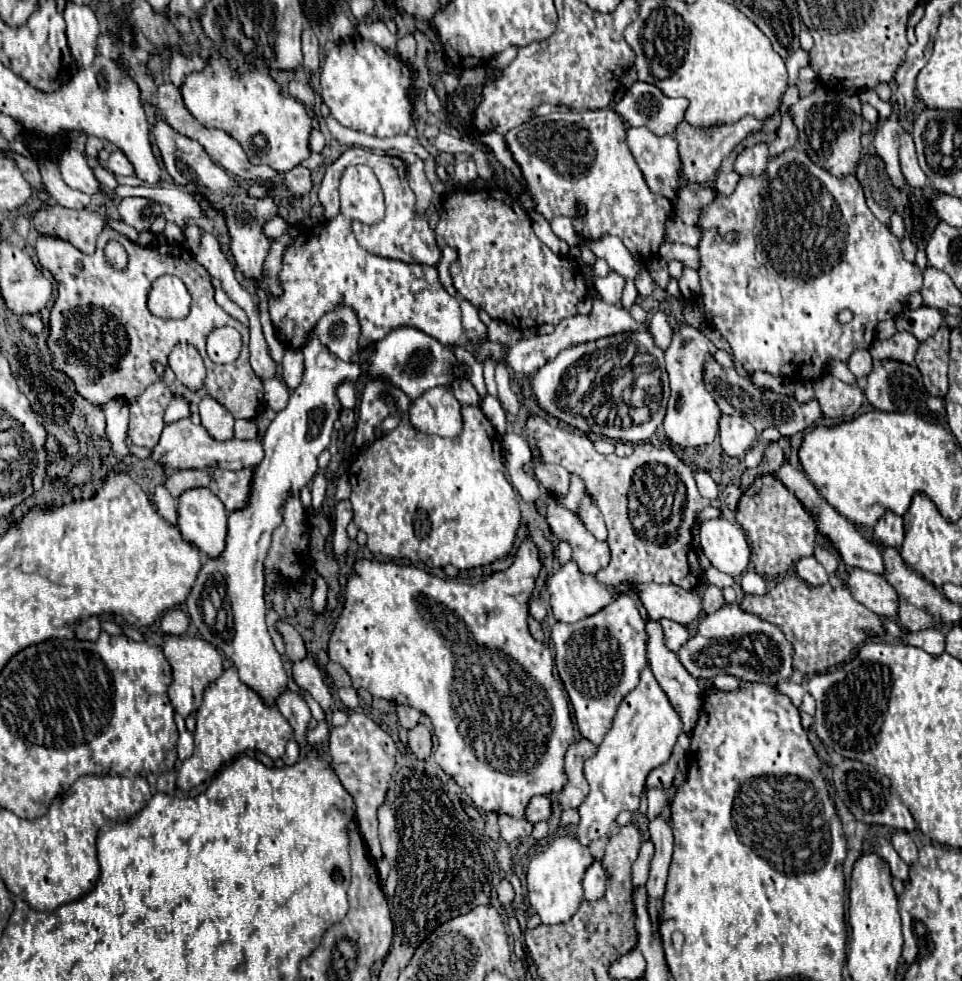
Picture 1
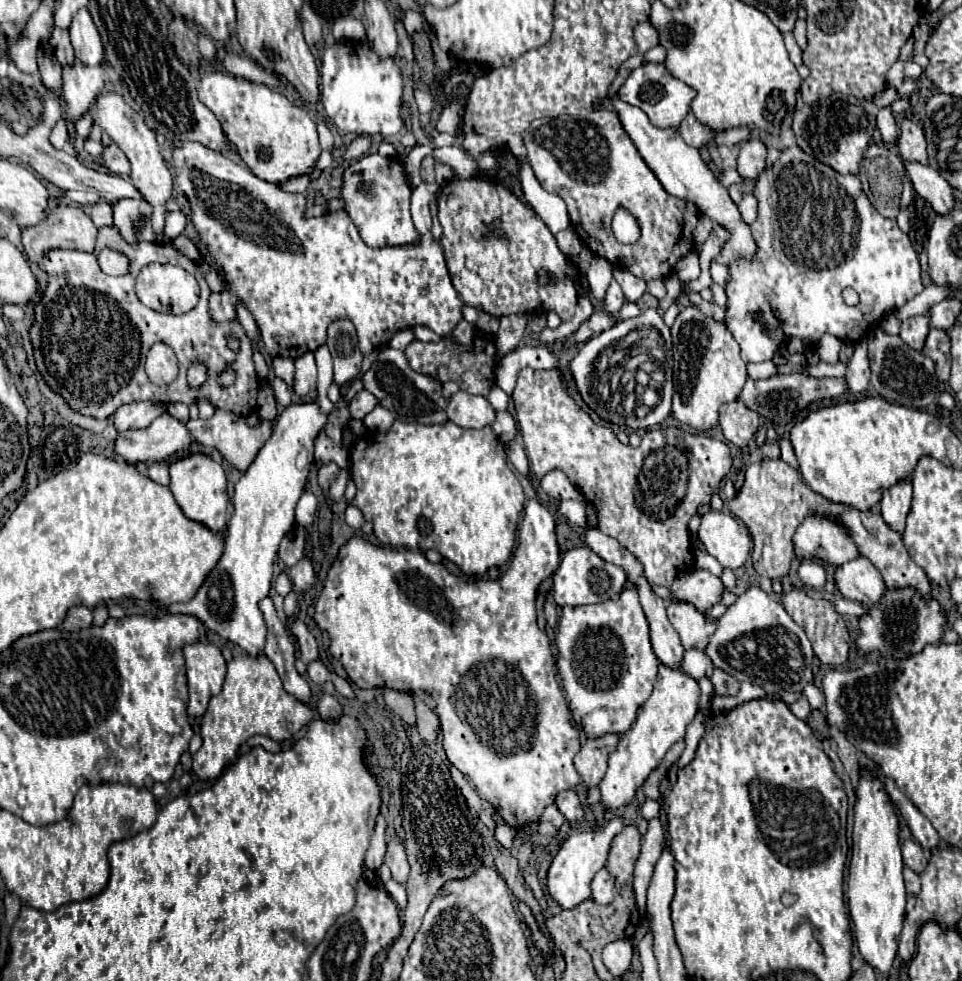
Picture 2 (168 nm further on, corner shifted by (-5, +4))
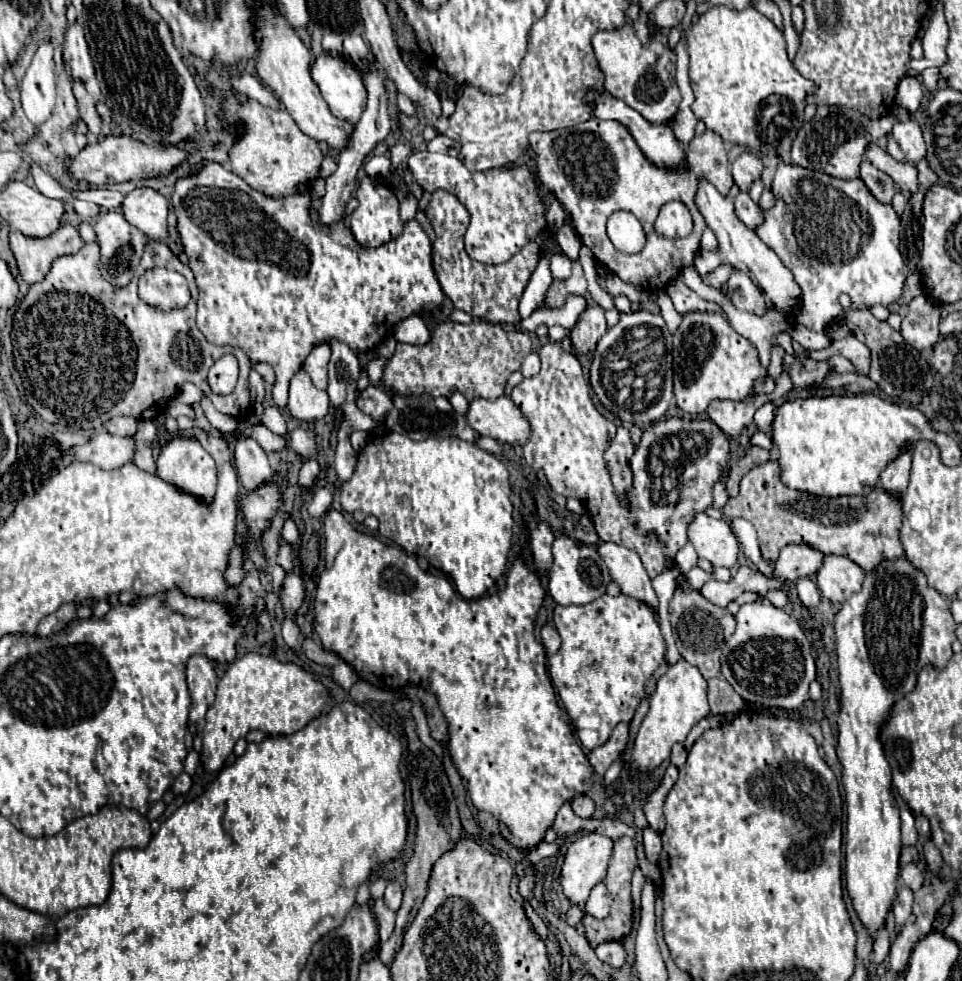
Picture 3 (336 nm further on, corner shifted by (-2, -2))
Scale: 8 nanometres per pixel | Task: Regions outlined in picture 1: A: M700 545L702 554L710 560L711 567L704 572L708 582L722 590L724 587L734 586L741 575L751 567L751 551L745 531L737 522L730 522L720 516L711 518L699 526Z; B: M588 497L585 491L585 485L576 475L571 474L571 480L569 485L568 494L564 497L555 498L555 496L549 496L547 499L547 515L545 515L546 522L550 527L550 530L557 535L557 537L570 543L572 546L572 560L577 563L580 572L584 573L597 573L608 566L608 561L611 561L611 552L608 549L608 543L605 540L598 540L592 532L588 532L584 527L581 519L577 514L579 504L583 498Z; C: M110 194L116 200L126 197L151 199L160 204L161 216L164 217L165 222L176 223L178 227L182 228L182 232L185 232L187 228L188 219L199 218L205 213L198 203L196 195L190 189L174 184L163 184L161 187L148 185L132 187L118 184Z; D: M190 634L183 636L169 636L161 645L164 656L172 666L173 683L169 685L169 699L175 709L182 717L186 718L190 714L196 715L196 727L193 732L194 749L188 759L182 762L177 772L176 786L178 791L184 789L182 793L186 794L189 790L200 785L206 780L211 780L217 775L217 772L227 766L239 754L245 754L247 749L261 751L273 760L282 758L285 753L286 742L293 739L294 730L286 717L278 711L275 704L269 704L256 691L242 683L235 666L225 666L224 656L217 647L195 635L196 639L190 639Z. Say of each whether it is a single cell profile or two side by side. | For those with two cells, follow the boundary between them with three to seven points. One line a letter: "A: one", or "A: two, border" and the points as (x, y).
A: two, border (711, 566), (715, 566), (736, 580)
B: two, border (557, 498), (556, 500), (562, 506), (576, 514)
C: one
D: two, border (226, 666), (203, 691), (201, 704), (196, 712)

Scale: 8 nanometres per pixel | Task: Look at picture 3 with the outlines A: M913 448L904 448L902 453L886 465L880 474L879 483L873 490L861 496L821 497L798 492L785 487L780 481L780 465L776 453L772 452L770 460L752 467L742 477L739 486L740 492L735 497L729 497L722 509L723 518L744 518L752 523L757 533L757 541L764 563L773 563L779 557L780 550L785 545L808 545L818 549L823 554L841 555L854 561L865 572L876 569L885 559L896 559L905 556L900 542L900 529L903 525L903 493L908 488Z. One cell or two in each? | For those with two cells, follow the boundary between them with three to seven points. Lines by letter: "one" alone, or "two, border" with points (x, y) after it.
A: two, border (879, 483), (888, 492), (901, 497)

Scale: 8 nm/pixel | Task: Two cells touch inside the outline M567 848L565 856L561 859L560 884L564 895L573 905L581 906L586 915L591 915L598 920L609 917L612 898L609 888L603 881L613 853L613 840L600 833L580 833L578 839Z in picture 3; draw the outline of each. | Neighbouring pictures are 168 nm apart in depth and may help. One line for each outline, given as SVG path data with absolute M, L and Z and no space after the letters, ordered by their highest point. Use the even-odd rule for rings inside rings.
M580 833L570 846L567 847L565 856L562 857L562 872L560 884L567 899L573 905L585 906L592 888L603 882L607 875L607 867L613 853L613 840L600 833Z
M600 882L592 888L592 892L590 892L590 896L582 909L586 915L602 920L610 916L611 902L609 888L606 887L604 882Z

